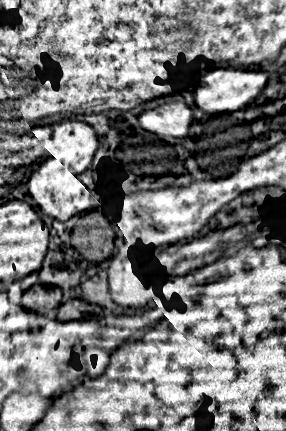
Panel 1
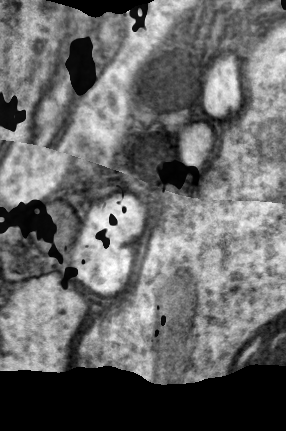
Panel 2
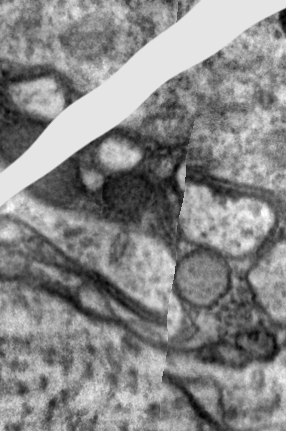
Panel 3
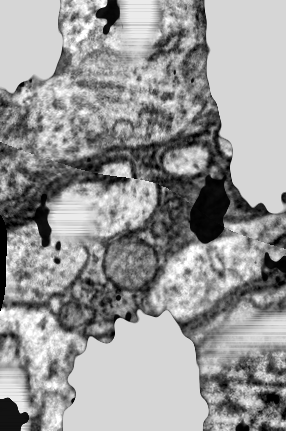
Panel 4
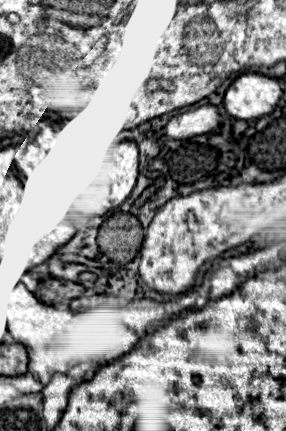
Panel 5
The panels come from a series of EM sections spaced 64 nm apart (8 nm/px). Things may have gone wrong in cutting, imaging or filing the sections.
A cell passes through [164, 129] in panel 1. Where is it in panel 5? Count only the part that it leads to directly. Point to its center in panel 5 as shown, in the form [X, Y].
[185, 125]

